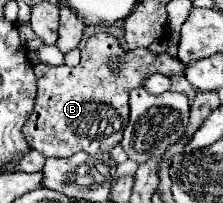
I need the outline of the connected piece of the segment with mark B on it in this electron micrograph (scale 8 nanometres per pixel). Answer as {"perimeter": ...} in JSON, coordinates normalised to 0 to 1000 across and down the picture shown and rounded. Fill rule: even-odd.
{"perimeter":[[[448,158],[395,187],[368,236],[359,315],[314,335],[296,315],[170,315],[152,325],[170,384],[161,522],[108,611],[126,709],[206,778],[305,778],[341,749],[493,749],[538,690],[574,611],[574,463],[628,433],[628,394],[682,355],[744,374],[825,374],[834,315],[753,256],[691,266],[673,246],[547,246],[520,187]]]}

